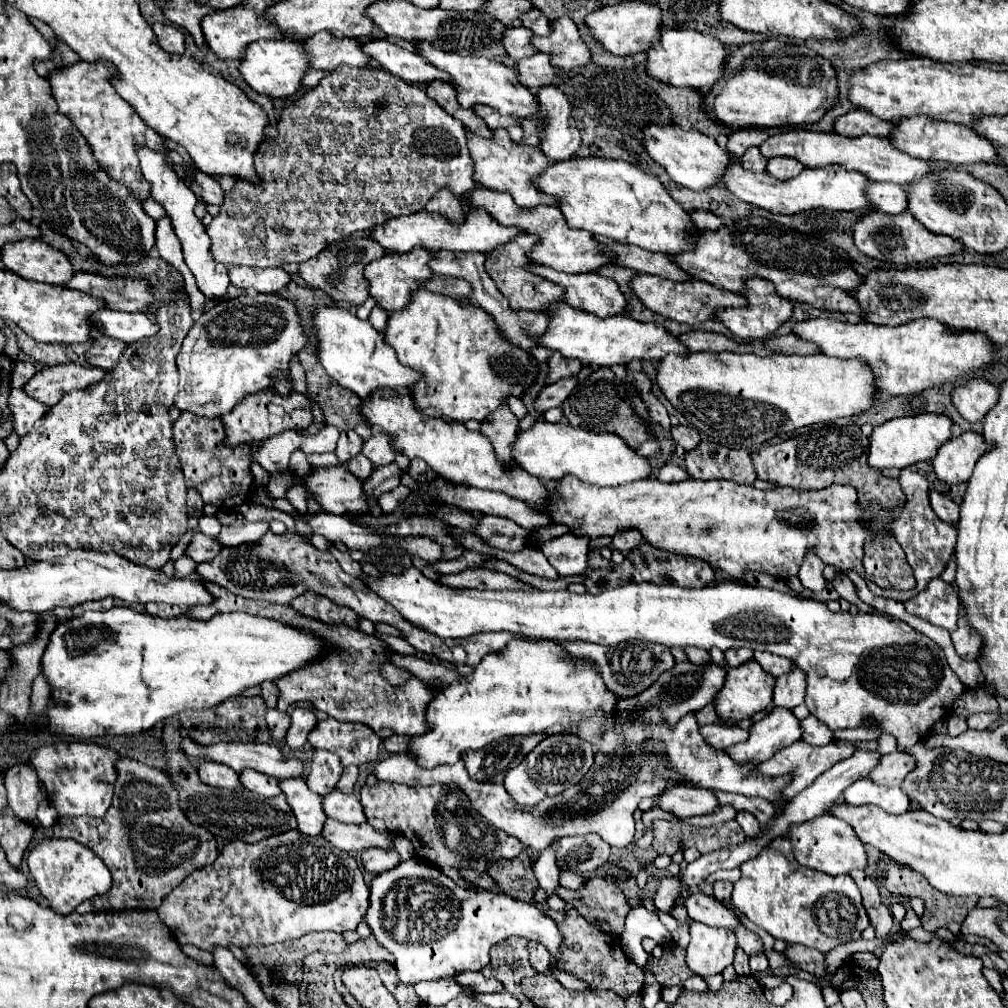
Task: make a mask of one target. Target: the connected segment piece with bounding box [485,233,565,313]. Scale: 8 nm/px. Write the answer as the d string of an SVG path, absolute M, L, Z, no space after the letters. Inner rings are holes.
M531 233L519 235L507 247L499 247L499 249L487 253L485 267L487 267L489 275L491 275L491 279L495 281L497 289L509 299L509 305L513 309L545 313L553 303L563 303L565 301L565 291L563 291L563 287L559 287L559 285L555 285L555 283L551 283L547 279L541 279L539 275L527 271L527 267L533 265L533 261L529 259L527 253L537 243L539 243L537 235L531 235Z

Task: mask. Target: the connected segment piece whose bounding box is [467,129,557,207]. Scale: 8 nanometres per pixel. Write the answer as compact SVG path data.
M507 129L493 131L491 139L483 139L483 137L471 135L467 131L467 143L469 143L471 157L475 159L475 179L479 185L493 189L493 191L509 193L515 199L515 203L521 207L537 207L543 203L545 205L555 203L555 197L543 193L535 185L535 177L541 175L545 169L549 169L553 163L557 163L555 159L549 159L547 155L543 155L543 151L539 147L513 143Z

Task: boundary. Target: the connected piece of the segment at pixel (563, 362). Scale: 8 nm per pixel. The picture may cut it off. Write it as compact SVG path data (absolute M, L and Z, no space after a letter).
M555 351L549 359L549 377L547 381L549 383L555 383L559 379L565 379L565 377L571 377L571 375L577 375L581 371L583 365L579 365L577 359L567 359L563 355L559 355L559 351Z

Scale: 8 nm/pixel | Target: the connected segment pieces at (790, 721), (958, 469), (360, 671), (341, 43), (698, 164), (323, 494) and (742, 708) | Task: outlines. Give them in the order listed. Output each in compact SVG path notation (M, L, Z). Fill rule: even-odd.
M773 707L765 719L757 721L751 727L751 735L747 743L737 743L731 749L725 749L735 761L757 761L763 763L771 759L779 749L795 743L801 739L803 729L799 719L793 715L791 709Z
M967 431L957 437L951 437L939 447L937 457L933 459L935 475L945 483L969 481L977 459L987 449L989 445L975 431Z
M207 583L207 589L215 595L215 603L207 607L193 607L187 615L197 619L209 619L215 613L227 613L227 611L243 611L249 615L259 617L271 617L281 623L291 623L295 627L307 627L311 631L319 631L319 635L325 635L327 639L335 639L339 647L347 647L347 655L331 655L331 659L325 659L323 663L317 663L315 667L305 667L303 671L297 671L295 675L287 675L287 679L277 679L279 687L279 703L277 707L285 711L295 701L311 701L315 709L327 713L329 717L335 717L339 721L355 721L371 727L381 739L387 739L391 735L423 735L427 731L427 705L437 697L439 687L433 687L427 681L421 681L419 677L409 677L403 685L391 685L387 679L381 677L383 663L391 663L389 655L393 651L387 647L385 641L381 641L377 635L367 635L359 629L351 629L347 625L327 625L317 619L305 617L297 613L291 605L277 605L269 601L253 601L239 595L233 595L231 591L225 591L223 587L215 583Z
M321 31L305 41L307 53L311 55L311 67L313 69L323 69L323 71L333 71L335 67L341 65L351 65L351 67L369 67L371 57L363 51L363 45L359 39L351 37L341 37L337 39L329 31Z
M649 125L643 131L643 135L645 135L643 145L651 155L651 159L661 163L675 183L691 191L705 191L709 187L719 185L725 173L731 169L733 155L727 149L719 147L713 137L697 129L685 131L679 125Z
M315 467L305 483L309 487L307 493L317 495L325 513L345 515L353 511L381 511L379 505L369 507L369 497L363 489L365 481L347 467Z
M747 661L727 673L725 685L717 693L715 709L723 721L749 719L757 711L771 709L773 687L775 677L753 661Z

